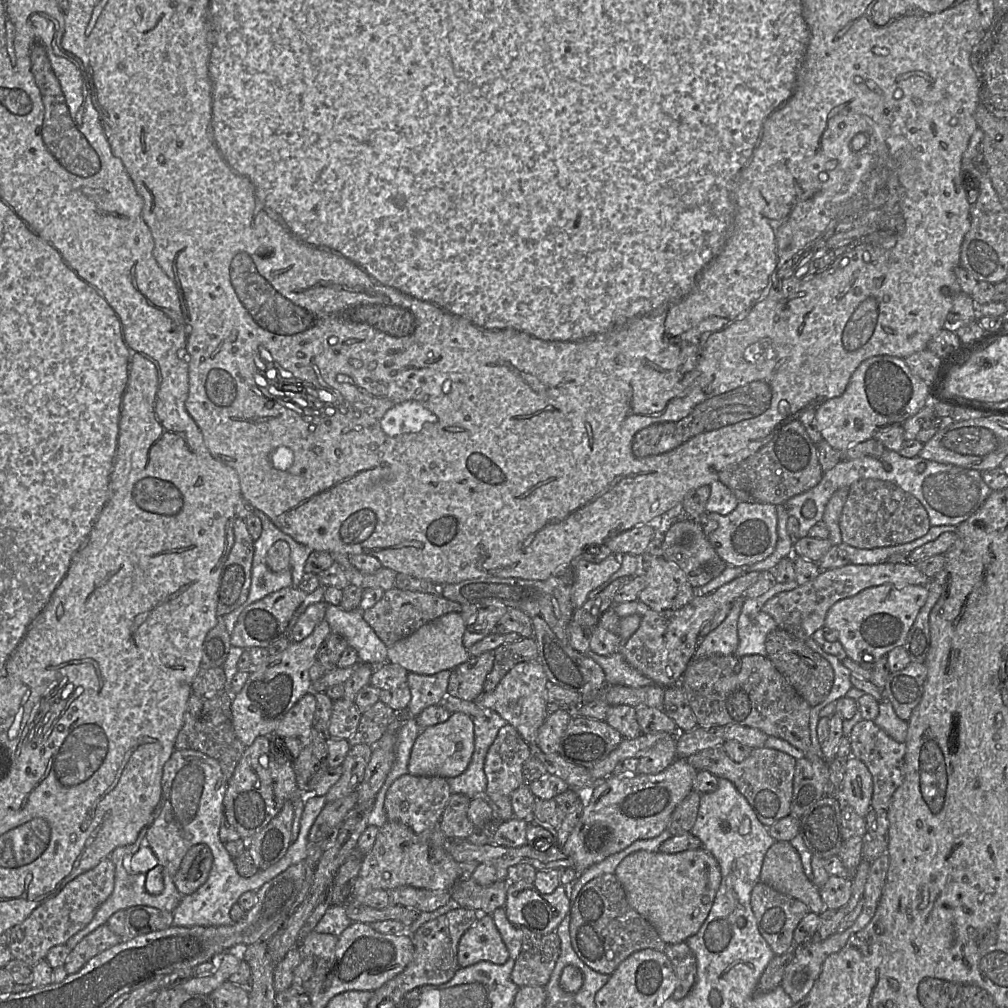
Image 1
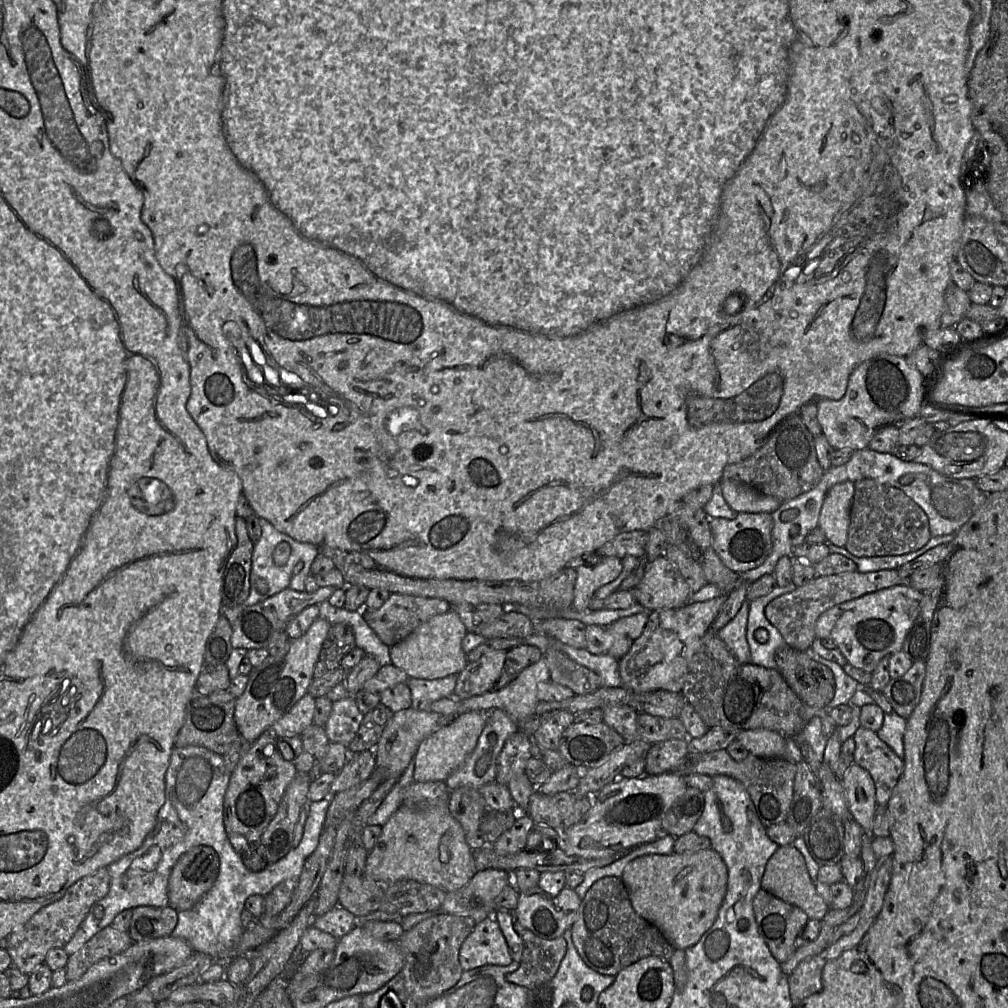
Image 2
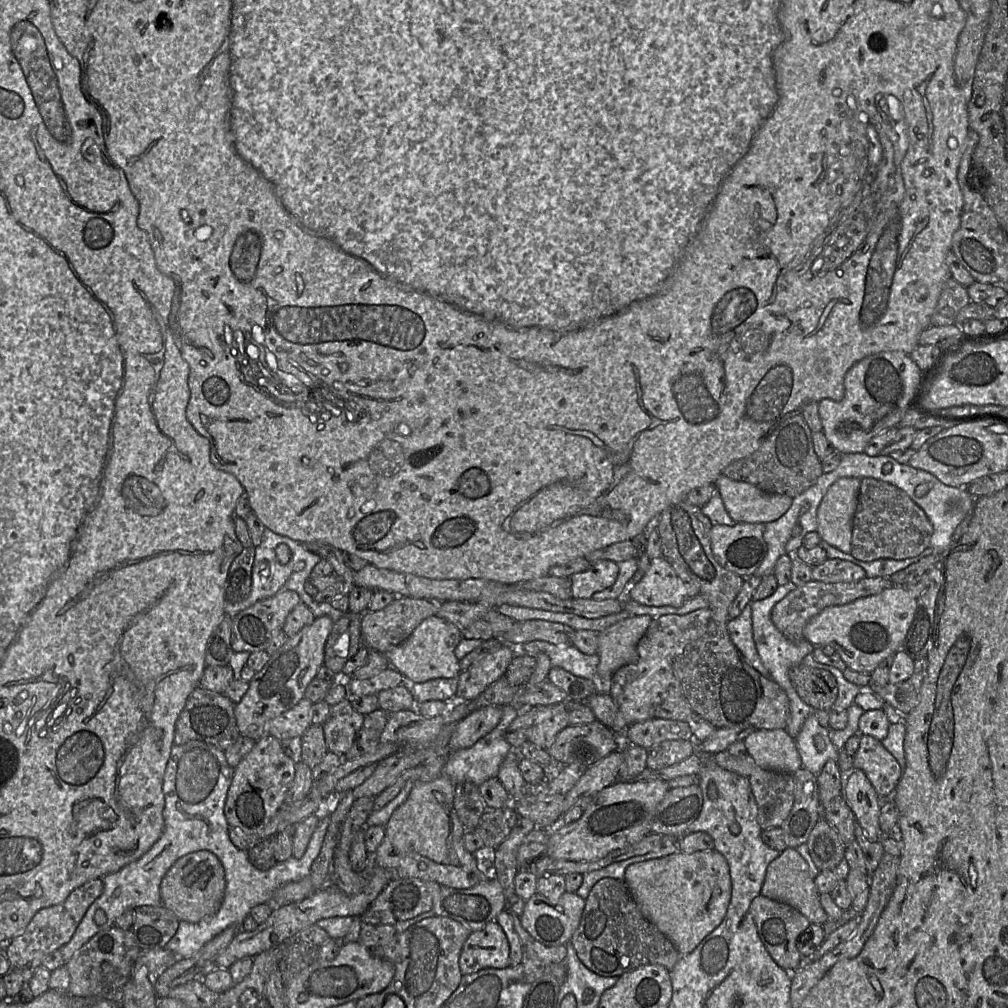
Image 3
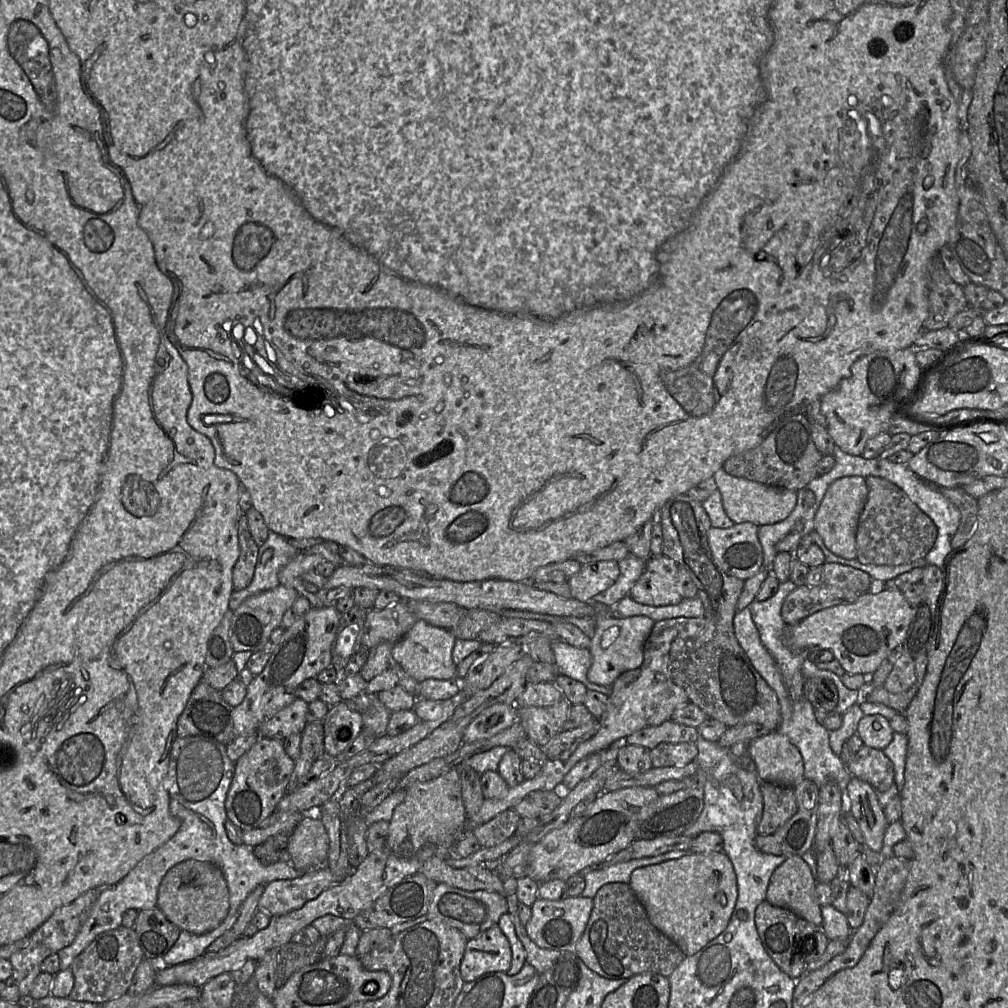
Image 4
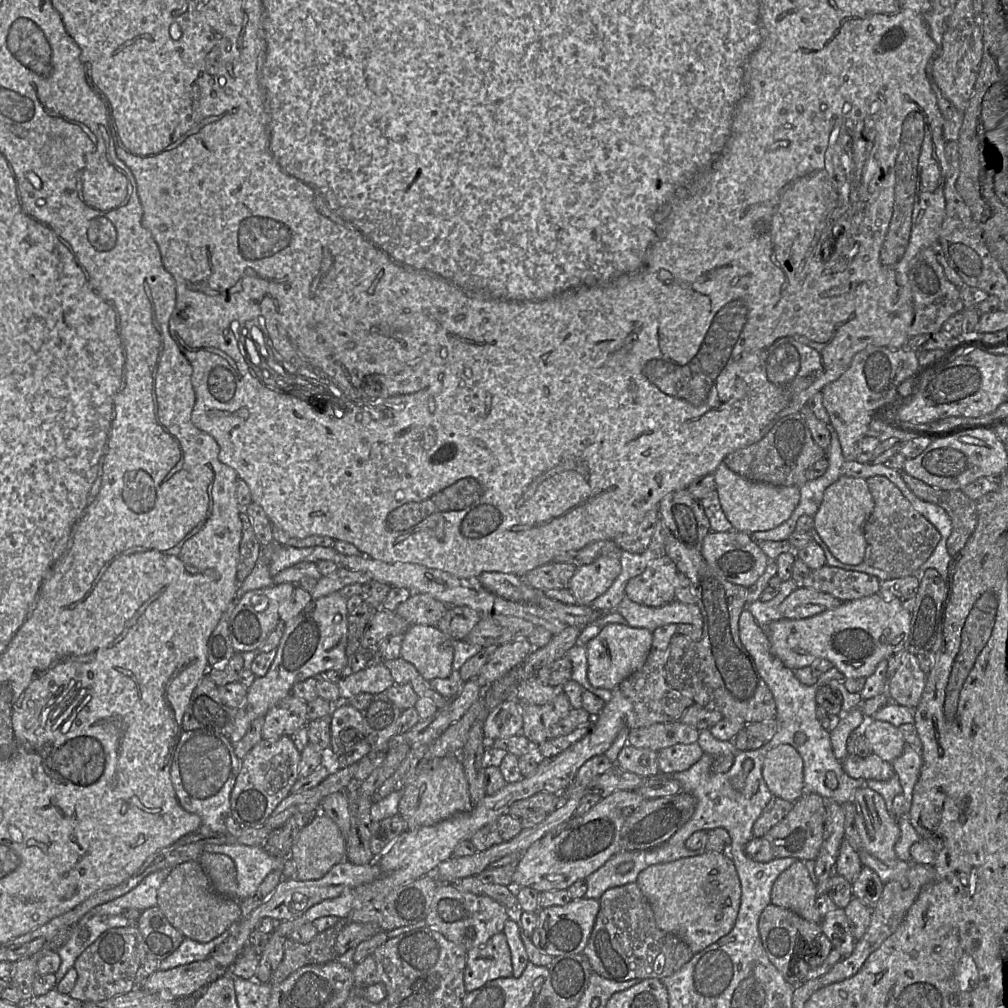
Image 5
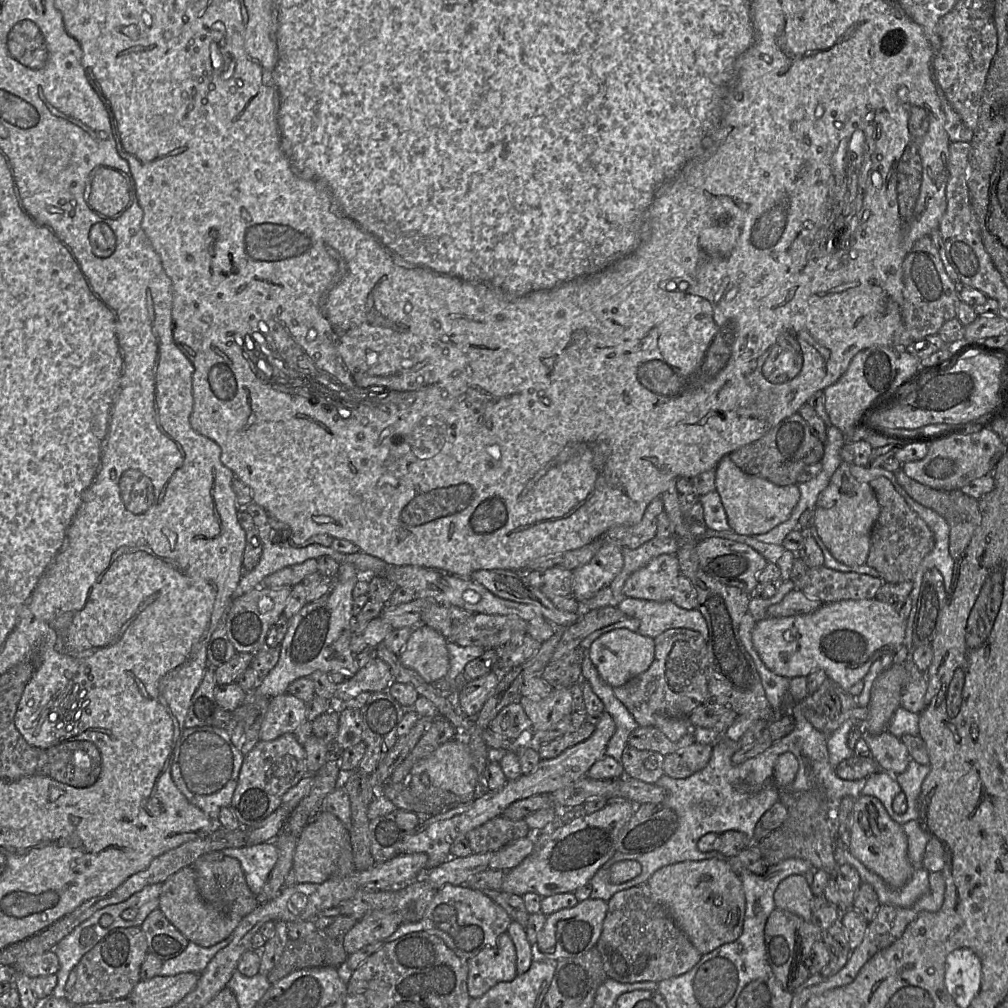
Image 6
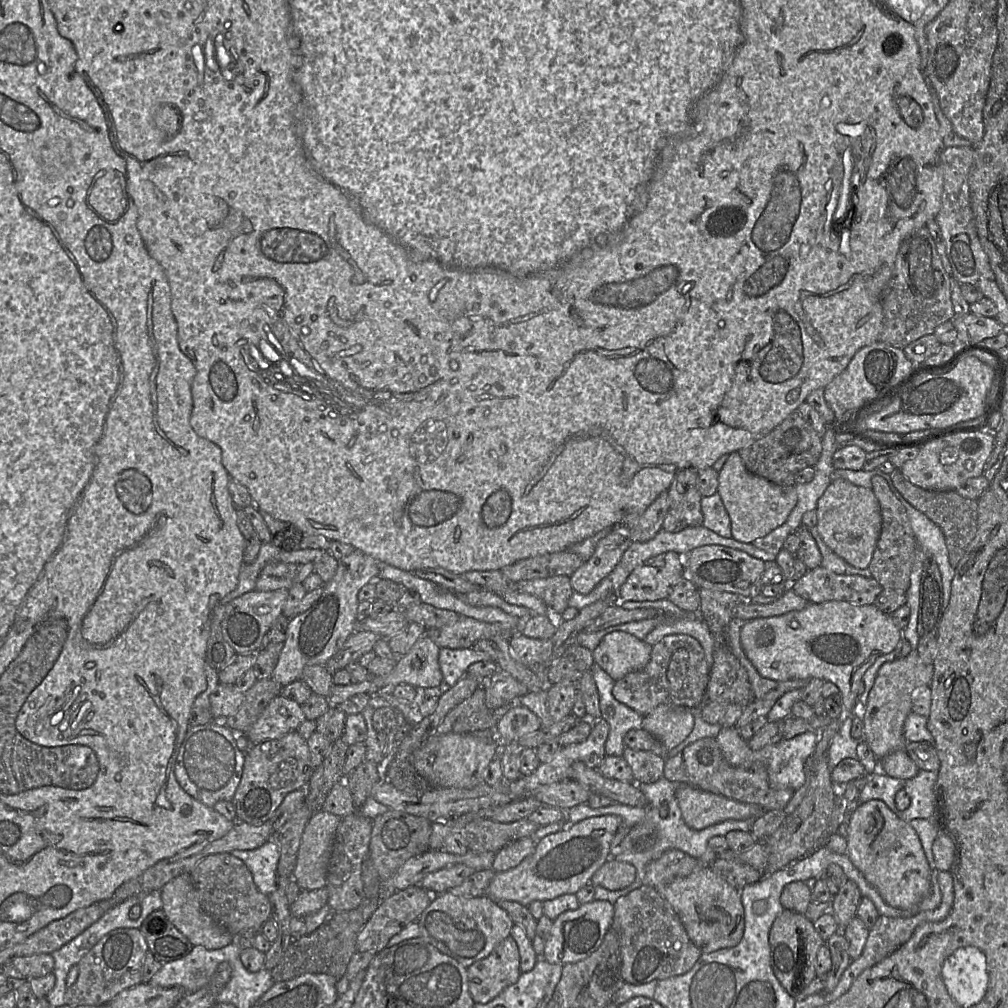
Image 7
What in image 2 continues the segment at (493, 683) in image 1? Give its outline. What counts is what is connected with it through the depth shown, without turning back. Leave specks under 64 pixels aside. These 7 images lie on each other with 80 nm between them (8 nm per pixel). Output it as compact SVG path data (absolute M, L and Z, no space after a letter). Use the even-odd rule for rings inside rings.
M520 643L506 652L506 658L499 679L492 690L499 690L511 681L526 667L541 659L542 653L539 648Z

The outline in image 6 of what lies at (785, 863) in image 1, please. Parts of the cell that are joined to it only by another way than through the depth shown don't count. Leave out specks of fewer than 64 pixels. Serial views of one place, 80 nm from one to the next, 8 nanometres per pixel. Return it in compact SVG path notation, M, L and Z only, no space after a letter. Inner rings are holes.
M790 875L778 885L774 893L774 902L777 908L787 910L811 922L814 897L804 875Z

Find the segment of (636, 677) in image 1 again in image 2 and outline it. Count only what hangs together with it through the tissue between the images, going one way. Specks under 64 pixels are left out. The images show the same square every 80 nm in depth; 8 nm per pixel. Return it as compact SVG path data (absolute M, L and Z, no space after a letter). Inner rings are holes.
M563 645L564 651L576 663L597 673L605 687L622 687L619 660L609 654L594 655L584 649Z

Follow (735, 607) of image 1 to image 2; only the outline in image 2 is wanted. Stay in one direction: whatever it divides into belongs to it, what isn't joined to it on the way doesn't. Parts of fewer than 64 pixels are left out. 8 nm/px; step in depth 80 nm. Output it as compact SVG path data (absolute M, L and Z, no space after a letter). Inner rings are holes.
M745 600L735 617L717 631L717 636L742 664L751 663L750 649L746 639L749 603L750 601Z

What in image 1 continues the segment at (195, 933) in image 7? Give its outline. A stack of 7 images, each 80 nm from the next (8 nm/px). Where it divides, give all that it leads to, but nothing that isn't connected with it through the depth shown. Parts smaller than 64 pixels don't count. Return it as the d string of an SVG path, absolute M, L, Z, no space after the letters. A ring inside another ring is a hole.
M207 845L191 847L183 857L174 876L174 884L182 896L194 893L207 880L213 864L213 855Z

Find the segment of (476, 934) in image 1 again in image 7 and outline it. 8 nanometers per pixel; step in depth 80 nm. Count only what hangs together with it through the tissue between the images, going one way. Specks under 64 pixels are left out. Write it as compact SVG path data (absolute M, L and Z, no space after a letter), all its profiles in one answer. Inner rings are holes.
M509 936L485 958L467 968L468 987L475 1003L485 1004L516 983L521 975L517 943Z

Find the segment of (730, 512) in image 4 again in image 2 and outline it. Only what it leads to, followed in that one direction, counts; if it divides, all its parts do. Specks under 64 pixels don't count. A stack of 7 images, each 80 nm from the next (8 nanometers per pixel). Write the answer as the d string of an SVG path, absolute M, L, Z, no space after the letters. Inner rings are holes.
M720 480L722 495L736 513L773 513L782 501L735 481Z

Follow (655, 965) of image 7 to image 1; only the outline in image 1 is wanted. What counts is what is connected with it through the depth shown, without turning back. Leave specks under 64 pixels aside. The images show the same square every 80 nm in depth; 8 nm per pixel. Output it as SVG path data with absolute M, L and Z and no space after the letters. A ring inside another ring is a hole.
M603 874L583 886L570 909L570 936L573 950L591 969L611 975L634 952L653 949L664 952L667 944L655 928L628 903L614 874Z

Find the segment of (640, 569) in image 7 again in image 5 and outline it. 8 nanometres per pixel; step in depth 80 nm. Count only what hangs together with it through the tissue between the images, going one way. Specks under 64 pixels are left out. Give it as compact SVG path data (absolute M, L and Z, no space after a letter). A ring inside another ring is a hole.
M662 555L651 561L645 570L638 576L630 579L626 584L626 597L635 603L661 607L675 600L679 571L673 560L667 555Z

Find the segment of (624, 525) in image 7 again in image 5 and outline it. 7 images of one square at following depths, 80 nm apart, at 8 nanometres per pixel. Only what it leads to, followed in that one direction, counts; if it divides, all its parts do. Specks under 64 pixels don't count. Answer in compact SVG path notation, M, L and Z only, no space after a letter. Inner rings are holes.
M658 507L649 510L638 527L630 534L618 535L613 542L624 551L631 553L642 553L645 551L651 541L659 519Z

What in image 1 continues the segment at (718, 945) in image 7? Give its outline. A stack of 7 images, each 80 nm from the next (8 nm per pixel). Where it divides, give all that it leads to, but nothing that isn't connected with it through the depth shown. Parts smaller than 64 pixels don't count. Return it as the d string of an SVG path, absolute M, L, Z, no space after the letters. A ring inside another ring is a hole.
M703 848L676 854L637 851L620 862L614 875L621 883L629 905L655 928L667 945L685 942L699 931L721 884L721 871L717 860Z

